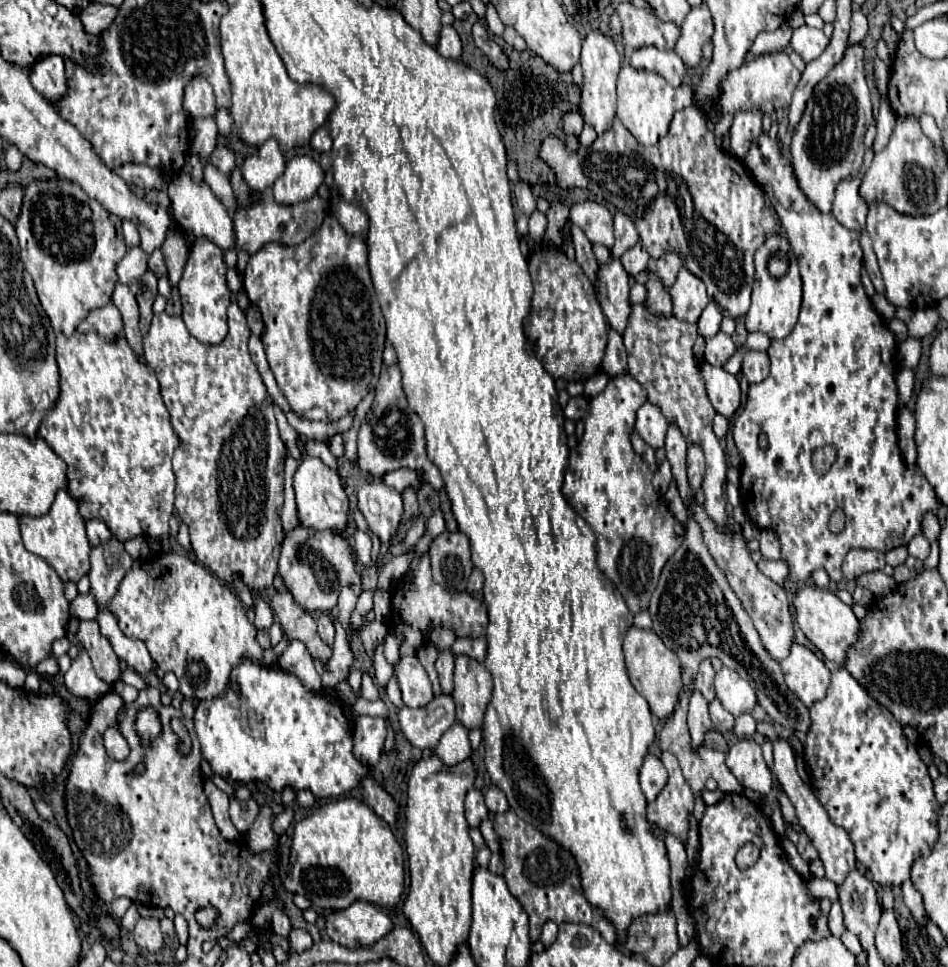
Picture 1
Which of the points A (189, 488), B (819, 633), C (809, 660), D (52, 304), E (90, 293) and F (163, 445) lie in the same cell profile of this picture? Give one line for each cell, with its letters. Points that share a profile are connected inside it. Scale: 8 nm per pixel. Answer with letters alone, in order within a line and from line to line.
A
B
C
D E
F

